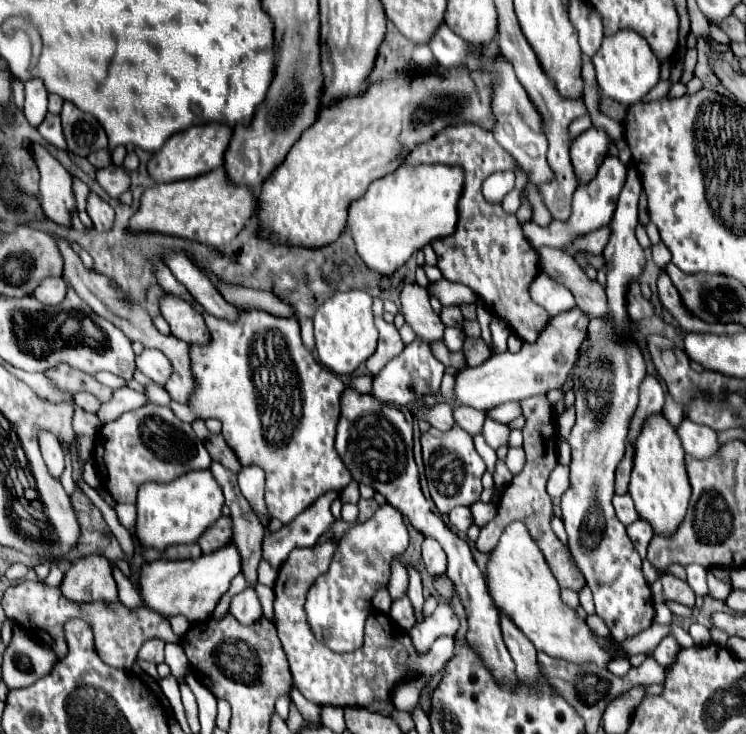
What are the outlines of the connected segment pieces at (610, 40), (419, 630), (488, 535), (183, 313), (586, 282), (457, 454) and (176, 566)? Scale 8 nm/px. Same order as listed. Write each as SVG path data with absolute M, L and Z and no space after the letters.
M618 31L616 35L604 37L600 49L592 57L596 69L596 81L602 93L622 105L638 103L660 79L660 63L650 51L646 39L638 37L634 31Z
M440 603L438 609L434 611L434 615L426 617L422 623L414 625L408 635L414 643L414 649L418 655L424 655L430 651L432 643L442 637L442 635L448 635L448 637L454 637L456 631L460 627L460 619L456 617L456 613L452 611L452 607Z
M544 395L538 397L530 397L520 401L524 417L526 417L526 425L522 429L524 433L524 451L526 451L526 465L524 469L510 481L510 485L500 493L500 501L498 501L498 513L496 517L480 529L480 537L476 541L478 551L482 553L490 553L502 531L512 523L512 521L522 521L528 527L530 537L536 541L538 549L542 551L552 575L556 577L558 585L562 589L572 589L576 593L582 591L582 587L586 585L586 581L582 579L582 573L578 571L578 567L574 567L574 559L570 559L570 551L564 543L560 543L560 539L554 535L552 527L550 527L550 517L552 517L552 499L546 493L546 481L550 471L554 469L554 465L558 463L556 459L556 421L554 421L554 407L548 403L548 399Z
M166 293L160 297L160 313L170 325L172 335L186 343L208 343L210 333L206 331L202 315L182 297Z
M540 247L538 255L542 257L542 271L572 291L576 305L588 317L588 321L610 317L604 289L598 281L590 281L570 255L552 247Z
M452 427L450 431L442 433L438 429L430 429L422 433L422 455L424 455L424 467L426 467L426 479L430 487L432 501L436 503L438 511L450 513L458 505L472 505L480 499L482 483L480 477L486 471L486 463L476 453L472 437L462 427Z
M234 541L220 547L220 551L200 555L198 559L186 561L154 561L140 567L140 595L144 607L164 615L184 615L190 623L200 623L210 617L220 603L222 595L230 589L230 581L242 573L242 557L234 545Z

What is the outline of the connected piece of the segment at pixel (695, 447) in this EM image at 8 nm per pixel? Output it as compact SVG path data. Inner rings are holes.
M688 419L682 421L682 425L678 429L678 437L682 441L684 453L692 455L694 459L710 459L720 449L720 443L718 443L714 429L710 429L706 425L692 423Z

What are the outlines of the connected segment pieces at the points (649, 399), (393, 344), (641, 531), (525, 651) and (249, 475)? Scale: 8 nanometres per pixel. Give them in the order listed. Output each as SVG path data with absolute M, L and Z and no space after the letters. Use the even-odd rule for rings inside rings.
M644 377L642 385L640 385L640 405L630 421L630 431L628 431L628 441L634 441L640 431L642 431L642 423L646 417L654 415L654 413L662 413L664 407L664 389L662 383L656 377Z
M376 319L376 327L380 331L380 339L378 339L378 347L374 351L374 355L366 361L366 367L372 375L376 375L392 357L400 355L404 349L404 343L400 339L398 329L392 323L386 323L384 319Z
M640 521L640 523L632 523L632 525L628 527L628 535L630 535L630 539L632 539L632 543L634 543L638 555L644 559L644 557L646 557L646 547L648 547L648 543L650 543L650 539L652 539L650 525L648 525L648 523L642 523L642 521Z
M504 615L500 617L500 625L502 625L504 643L506 643L510 655L514 659L514 663L516 663L518 679L524 685L538 683L540 669L538 669L534 645L526 639L526 635L522 635L522 631L518 631L518 627L514 627L514 623L510 623L510 619L504 619Z
M248 465L242 467L238 473L238 483L242 489L242 495L248 499L250 507L258 513L268 517L266 503L264 503L264 471L258 465Z

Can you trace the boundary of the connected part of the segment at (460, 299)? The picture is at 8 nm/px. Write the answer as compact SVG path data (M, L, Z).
M446 279L432 283L428 287L428 291L432 295L436 295L440 303L446 303L446 305L464 305L464 303L476 303L478 301L478 297L474 295L474 291L470 291L464 285L450 283Z

